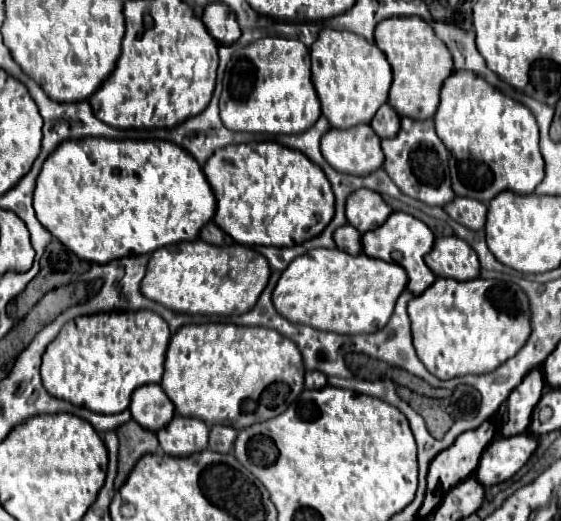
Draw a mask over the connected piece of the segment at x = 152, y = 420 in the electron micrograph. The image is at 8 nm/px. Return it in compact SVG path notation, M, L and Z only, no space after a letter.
M154 383L154 385L146 385L134 391L130 413L136 423L156 433L172 421L176 411L174 411L174 403L168 399L162 387Z

